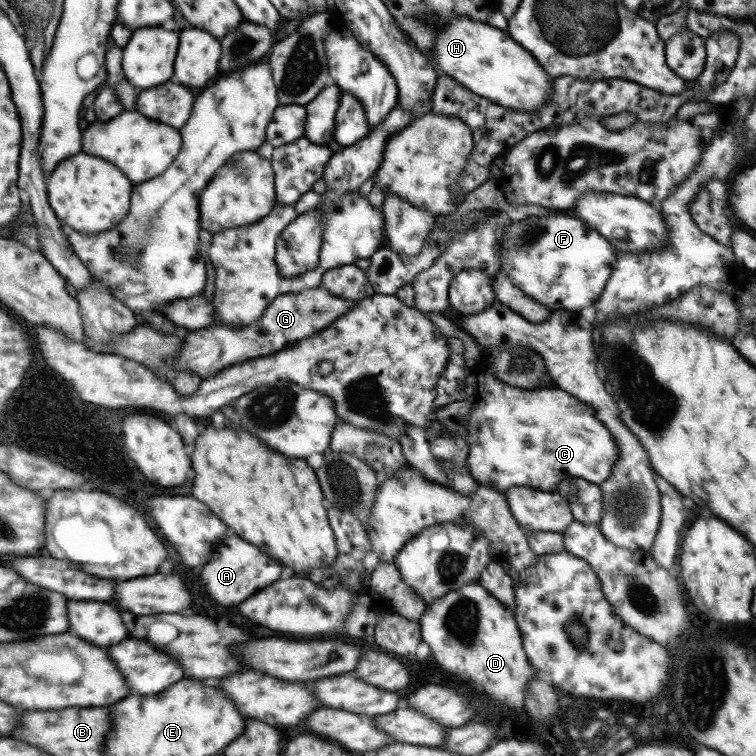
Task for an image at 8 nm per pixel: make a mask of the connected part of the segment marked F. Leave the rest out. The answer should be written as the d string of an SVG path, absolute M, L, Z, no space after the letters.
M555 214L539 217L530 215L523 221L512 221L504 230L498 248L498 261L499 269L503 269L515 282L515 286L531 300L540 302L551 311L561 308L579 311L585 306L591 306L601 294L618 253L594 228L577 217Z

